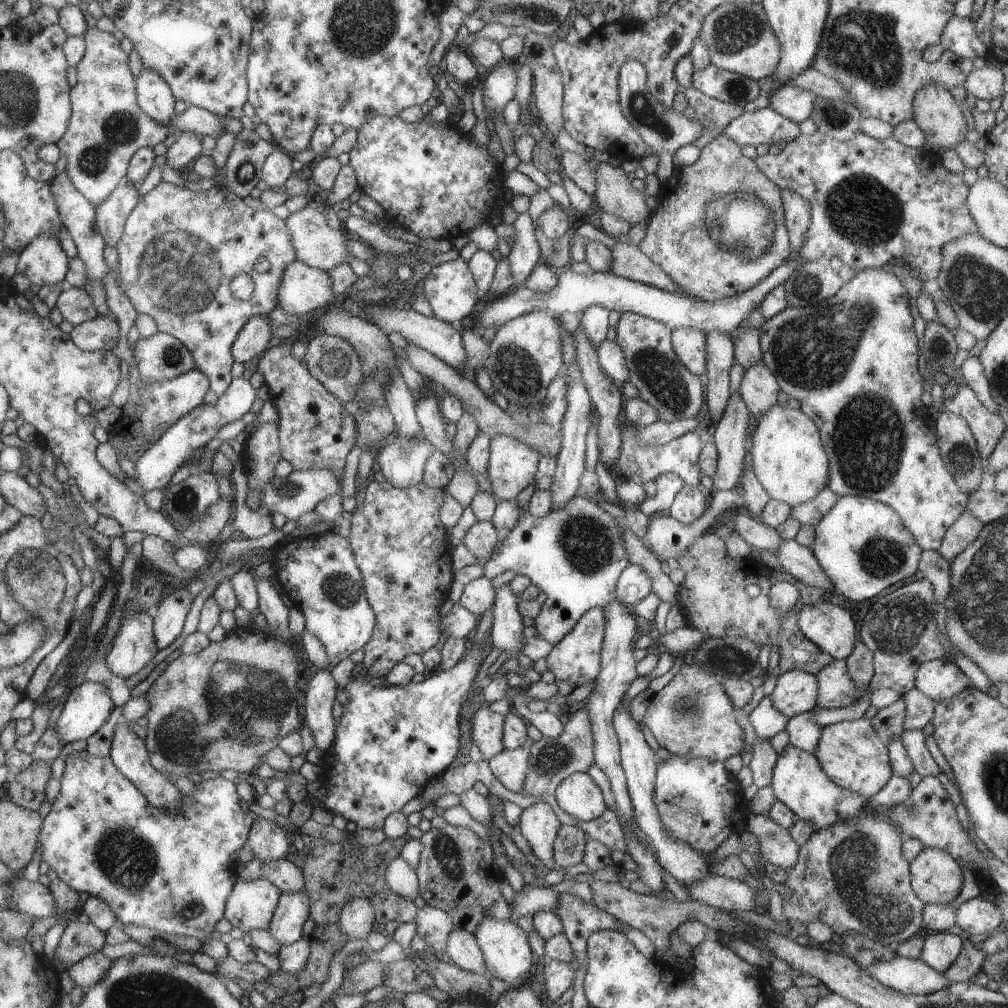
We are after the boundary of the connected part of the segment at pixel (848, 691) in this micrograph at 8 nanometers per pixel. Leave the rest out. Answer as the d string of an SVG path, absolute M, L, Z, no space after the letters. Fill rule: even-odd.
M834 659L831 664L821 668L817 672L816 682L816 706L820 708L846 707L867 694L869 698L871 694L869 688L865 691L857 691L857 688L854 688L846 670L845 659Z

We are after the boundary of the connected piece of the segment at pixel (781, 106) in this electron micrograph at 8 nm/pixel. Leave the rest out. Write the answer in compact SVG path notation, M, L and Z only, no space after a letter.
M786 84L772 92L768 107L782 118L799 124L811 117L816 98L812 91Z

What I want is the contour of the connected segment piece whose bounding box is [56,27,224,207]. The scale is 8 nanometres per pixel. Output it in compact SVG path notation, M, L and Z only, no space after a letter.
M96 27L89 28L83 35L85 51L79 63L74 67L77 71L77 84L70 88L71 117L63 137L56 143L60 154L65 156L65 170L73 187L90 204L97 207L126 176L131 156L142 147L153 147L162 142L170 134L190 131L197 135L208 135L213 139L224 134L221 117L203 108L187 106L186 110L174 116L166 125L157 123L146 116L137 105L136 89L133 76L128 68L128 55L119 48L120 42L112 34L101 32Z

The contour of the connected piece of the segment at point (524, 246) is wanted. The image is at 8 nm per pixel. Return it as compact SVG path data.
M527 212L519 213L512 226L515 230L515 239L506 262L514 289L523 286L532 269L538 264L540 249L534 236L532 219Z

